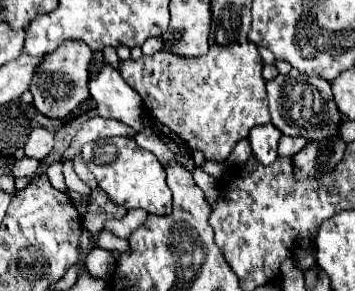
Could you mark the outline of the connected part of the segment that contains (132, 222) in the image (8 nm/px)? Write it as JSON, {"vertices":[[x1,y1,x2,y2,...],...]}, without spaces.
{"vertices":[[131,209,127,215,121,219,121,221,107,221,105,227,115,233,117,237,123,237,127,239,143,221,147,219,147,213,143,209]]}

